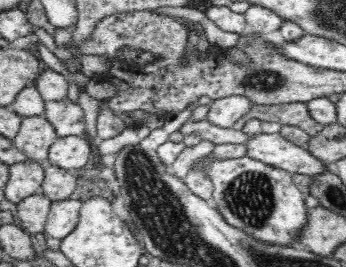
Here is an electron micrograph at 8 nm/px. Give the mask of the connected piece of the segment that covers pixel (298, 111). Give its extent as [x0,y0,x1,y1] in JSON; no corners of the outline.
[232,103,324,137]

